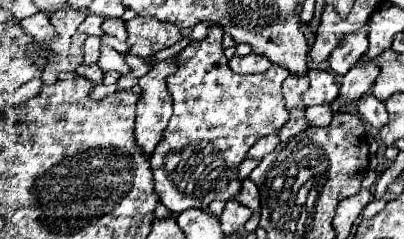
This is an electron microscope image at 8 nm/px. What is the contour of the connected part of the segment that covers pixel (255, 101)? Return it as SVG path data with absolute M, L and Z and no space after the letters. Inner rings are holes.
M211 27L207 39L191 43L179 53L179 71L167 77L167 89L175 95L175 113L149 163L155 177L155 193L173 213L207 209L215 199L233 199L241 191L237 171L247 151L261 137L279 133L289 121L281 93L289 71L281 65L271 65L265 73L237 75L227 65L221 39L221 27Z

